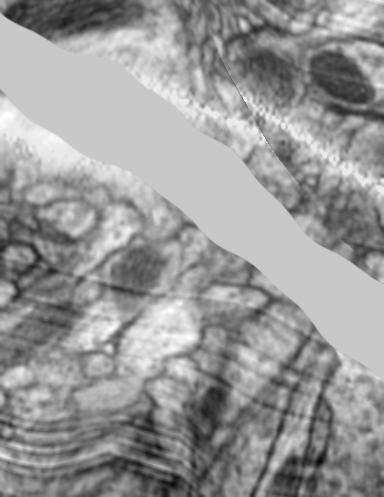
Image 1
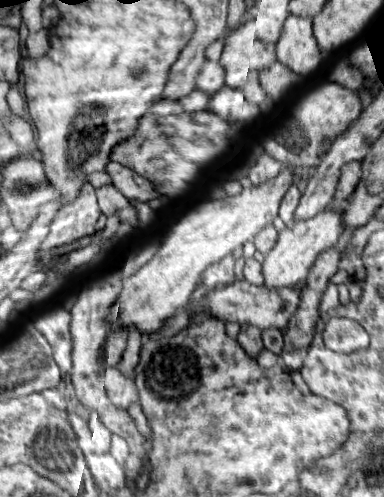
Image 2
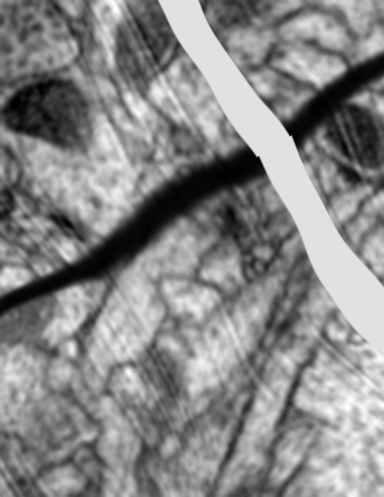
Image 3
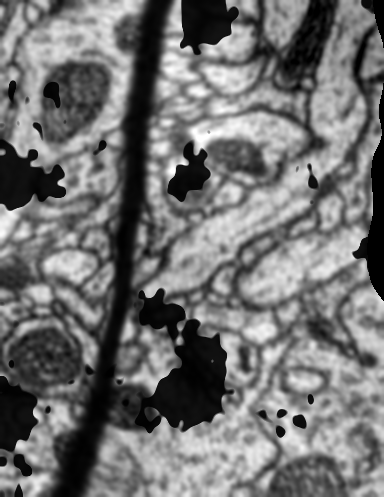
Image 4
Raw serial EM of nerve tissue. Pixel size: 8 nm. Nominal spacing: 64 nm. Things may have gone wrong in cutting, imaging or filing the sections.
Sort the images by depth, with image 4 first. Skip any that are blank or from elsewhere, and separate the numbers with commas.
4, 2, 3, 1

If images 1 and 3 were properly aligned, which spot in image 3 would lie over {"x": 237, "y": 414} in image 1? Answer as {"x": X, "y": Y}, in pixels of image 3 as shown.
{"x": 186, "y": 426}

